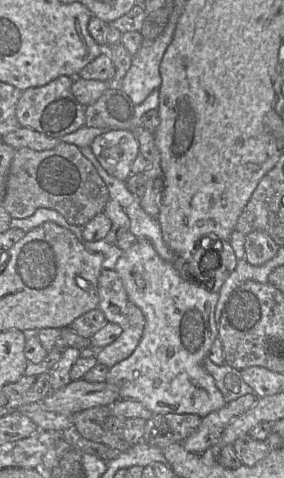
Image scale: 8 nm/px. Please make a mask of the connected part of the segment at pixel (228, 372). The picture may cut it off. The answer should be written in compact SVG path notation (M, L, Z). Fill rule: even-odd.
M208 357L203 361L206 371L214 378L217 388L224 400L230 402L246 394L253 394L253 389L244 382L240 371L227 365L214 364Z

